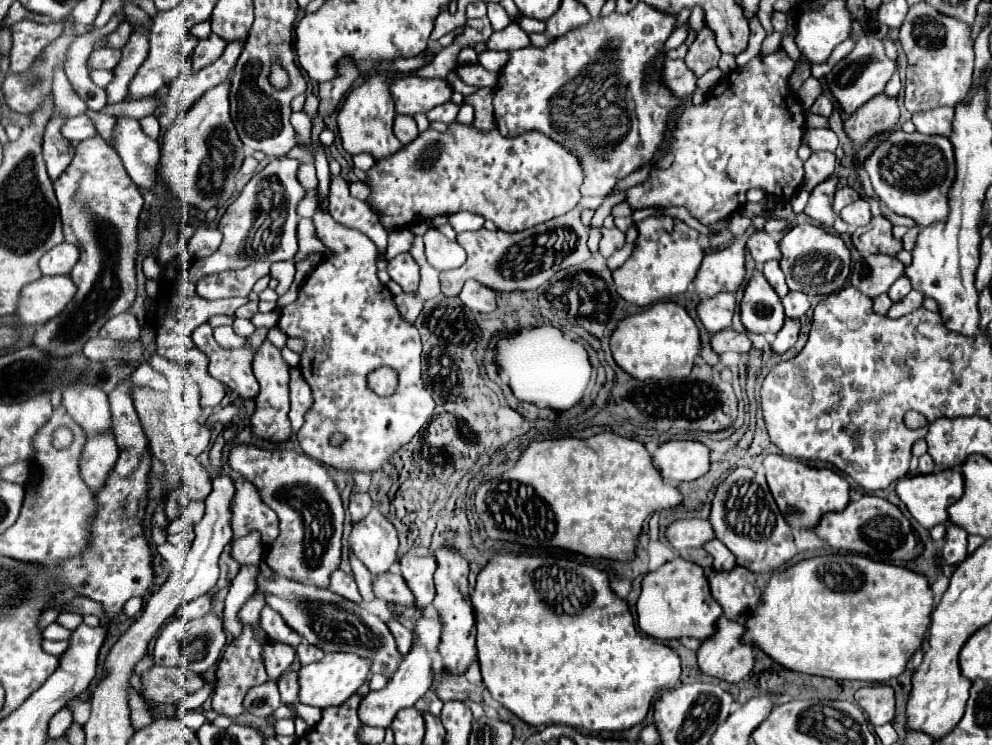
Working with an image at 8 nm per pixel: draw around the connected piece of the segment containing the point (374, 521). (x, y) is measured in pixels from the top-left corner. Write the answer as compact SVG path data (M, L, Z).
M372 507L362 521L352 523L348 541L352 553L370 569L370 573L384 573L396 561L396 529L376 507Z

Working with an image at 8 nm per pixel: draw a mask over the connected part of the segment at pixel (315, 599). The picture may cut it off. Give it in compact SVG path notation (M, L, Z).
M258 571L256 575L256 587L258 591L262 591L266 605L278 611L290 629L294 629L304 641L320 647L324 653L344 651L362 655L364 659L370 657L370 671L382 673L386 679L390 679L390 675L394 675L394 671L398 669L402 655L394 643L394 637L390 635L390 629L380 621L380 617L374 617L358 603L348 601L338 593L332 593L330 589L298 583L280 575L266 579L262 577L262 571Z

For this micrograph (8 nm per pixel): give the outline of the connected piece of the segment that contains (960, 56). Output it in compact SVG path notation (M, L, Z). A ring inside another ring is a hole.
M920 1L910 5L902 21L898 31L898 45L908 57L904 105L910 113L934 109L940 105L954 107L968 95L974 73L972 25L950 19L950 15L942 15L940 11L934 11L930 3Z

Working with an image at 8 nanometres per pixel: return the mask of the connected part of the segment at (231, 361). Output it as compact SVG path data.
M200 325L194 331L194 343L200 347L200 351L206 351L206 355L210 357L210 375L216 375L220 383L228 385L240 397L254 399L258 395L258 381L252 373L252 357L264 341L266 333L266 329L258 329L250 337L250 343L246 347L228 351L214 341L210 325Z

